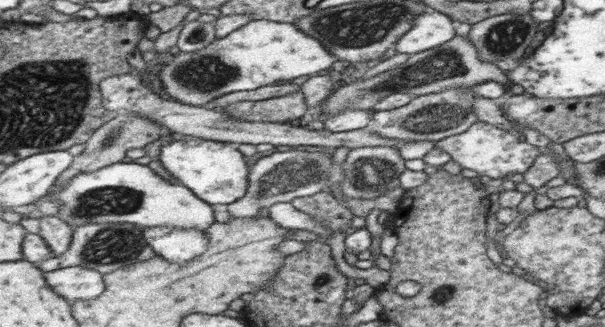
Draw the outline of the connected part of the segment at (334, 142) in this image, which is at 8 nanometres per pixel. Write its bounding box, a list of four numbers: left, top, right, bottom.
[101,48,406,149]

